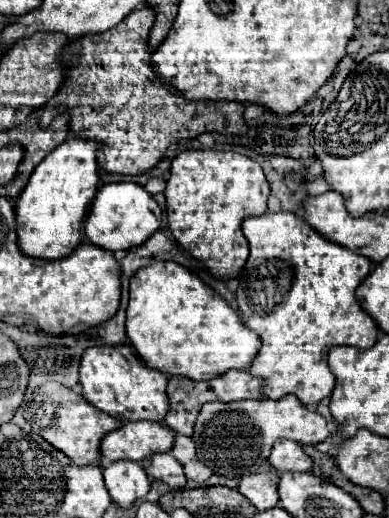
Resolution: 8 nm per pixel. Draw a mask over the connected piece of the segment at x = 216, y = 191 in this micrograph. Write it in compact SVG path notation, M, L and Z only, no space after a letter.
M181 151L171 163L171 177L167 181L165 199L167 199L167 221L175 241L187 249L197 261L205 263L217 279L231 279L243 269L249 257L249 245L241 231L241 223L247 217L257 217L267 211L267 197L269 197L269 183L263 175L261 165L257 161L233 153L233 151Z

